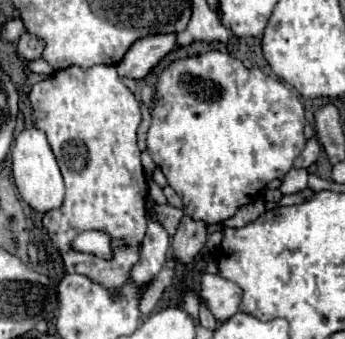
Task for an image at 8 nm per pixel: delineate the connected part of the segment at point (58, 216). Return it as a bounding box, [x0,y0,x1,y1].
[30,65,148,293]

